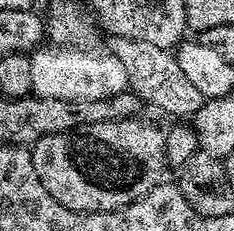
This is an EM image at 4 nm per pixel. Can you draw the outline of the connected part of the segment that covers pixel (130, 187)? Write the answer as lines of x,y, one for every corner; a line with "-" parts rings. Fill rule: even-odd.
129,117
123,121
108,123
92,123
81,125
79,129
69,129
66,133
44,135
30,149
32,163
36,167
36,175
40,175
40,183
44,183
48,195
56,199
64,207
77,213
113,213
115,209
123,209
136,199
148,195
152,187
163,184
166,164
166,135
160,128
149,125
143,119

